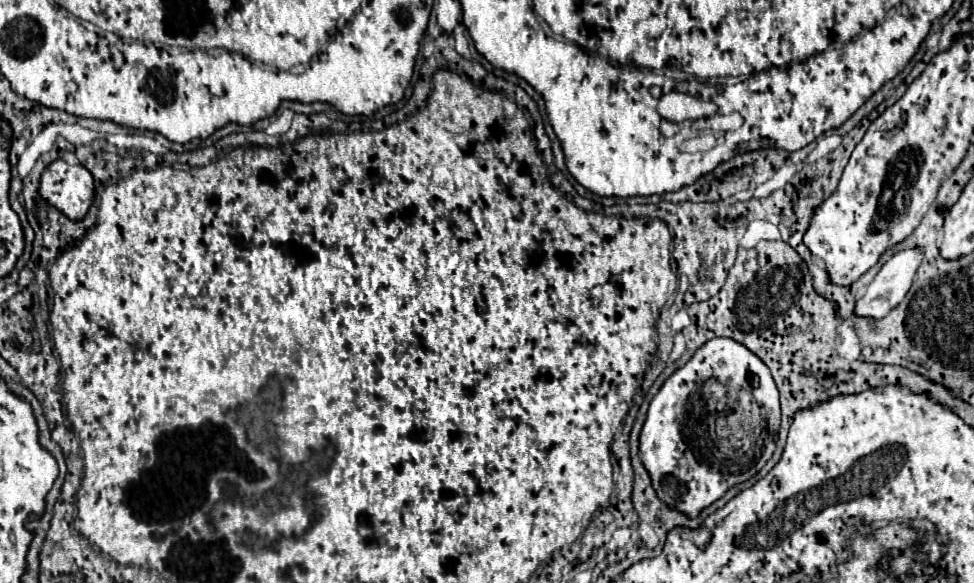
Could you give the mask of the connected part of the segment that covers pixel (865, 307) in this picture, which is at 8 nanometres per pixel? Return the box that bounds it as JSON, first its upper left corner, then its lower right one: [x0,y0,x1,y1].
[856,249,922,319]

